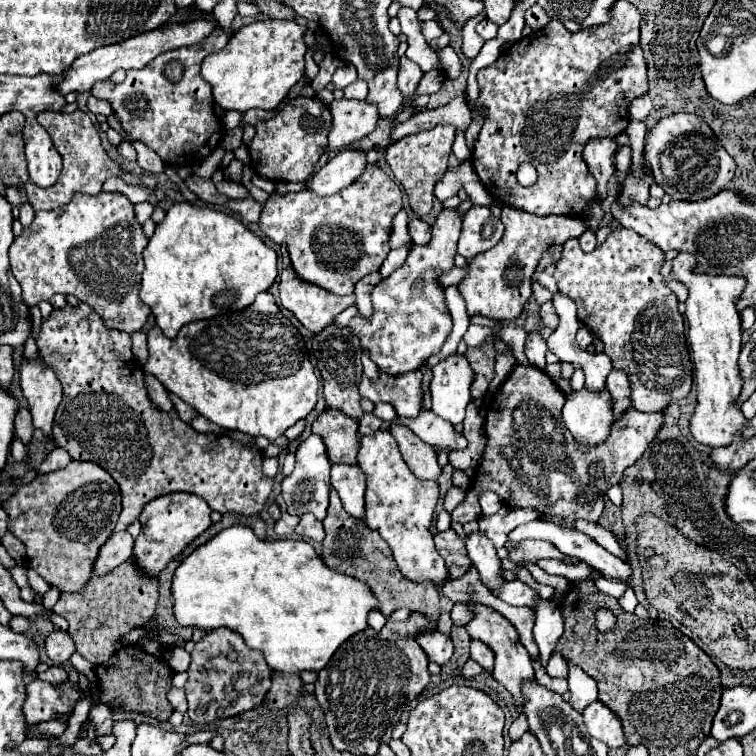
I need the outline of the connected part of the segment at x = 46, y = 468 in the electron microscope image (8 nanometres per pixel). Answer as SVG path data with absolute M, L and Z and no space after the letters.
M56 447L36 471L38 471L38 475L42 475L42 473L52 473L52 471L58 471L58 469L66 467L68 463L70 463L70 455L68 455L64 449Z

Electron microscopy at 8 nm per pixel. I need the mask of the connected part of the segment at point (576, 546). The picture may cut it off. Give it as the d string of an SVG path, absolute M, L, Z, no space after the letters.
M538 519L526 525L518 525L510 535L508 535L510 541L522 541L522 539L536 539L536 541L550 541L560 553L568 555L568 557L576 557L580 561L584 561L586 565L590 565L592 569L596 569L600 575L604 577L610 577L610 579L620 579L620 581L626 581L630 585L630 565L624 563L622 559L618 559L616 555L608 553L604 547L600 547L594 539L590 539L588 535L584 533L578 533L576 529L568 529L568 527L562 527L554 523L549 523L545 520Z

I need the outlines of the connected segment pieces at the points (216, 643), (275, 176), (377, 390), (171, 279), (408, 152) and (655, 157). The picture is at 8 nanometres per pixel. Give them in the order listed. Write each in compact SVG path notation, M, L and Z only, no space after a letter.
M228 629L208 631L192 651L192 663L188 669L186 697L188 717L196 725L206 725L216 719L234 717L258 707L270 689L270 669L262 651L246 647L244 639Z
M318 97L292 99L272 119L256 123L256 135L248 147L254 173L270 181L304 181L328 147L330 127L330 109Z
M380 371L378 379L372 381L362 375L358 391L372 403L384 401L394 405L398 417L416 417L422 405L422 371L408 371L406 375L388 375Z
M174 203L162 223L156 225L148 247L144 249L144 275L140 299L152 309L158 327L166 337L176 339L182 325L212 319L224 311L240 311L248 307L258 293L268 291L276 279L276 251L266 247L242 221L210 207L198 207L190 203Z
M428 129L391 143L386 149L386 163L390 165L396 181L408 193L410 207L416 217L424 217L432 209L434 185L444 177L448 169L448 155L452 151L454 133L456 129Z
M674 113L660 119L646 135L644 157L650 163L654 181L676 201L700 201L720 193L734 177L736 163L716 139L708 123L698 115Z

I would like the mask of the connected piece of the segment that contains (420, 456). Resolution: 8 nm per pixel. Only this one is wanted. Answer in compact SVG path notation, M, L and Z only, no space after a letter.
M394 419L390 423L388 431L392 431L392 437L396 439L396 443L400 447L404 463L410 467L410 471L418 479L438 479L442 469L436 461L436 453L434 453L432 445L418 439L406 425L398 423L398 419Z

